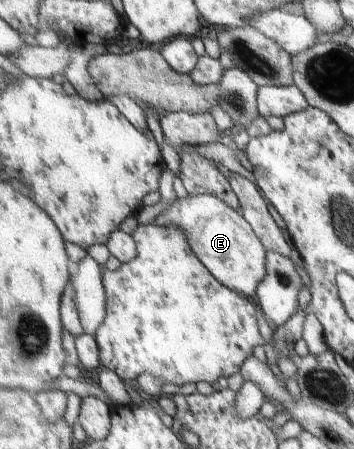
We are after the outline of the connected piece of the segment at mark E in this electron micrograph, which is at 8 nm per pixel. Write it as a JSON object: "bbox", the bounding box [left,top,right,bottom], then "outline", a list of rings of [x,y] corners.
{"bbox":[158,195,267,299],"outline":[[[189,195],[184,198],[177,198],[170,203],[163,213],[158,216],[159,225],[175,225],[181,227],[188,236],[188,241],[198,254],[198,257],[206,264],[211,274],[227,285],[227,288],[249,297],[257,299],[258,288],[262,280],[266,278],[267,250],[255,229],[247,222],[246,216],[241,210],[236,211],[231,205],[225,204],[219,197],[213,195]]]}

